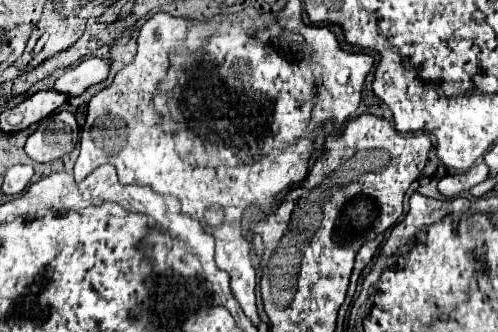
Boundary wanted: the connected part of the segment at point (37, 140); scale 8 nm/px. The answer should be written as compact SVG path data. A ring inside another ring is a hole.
M56 112L42 122L26 140L26 154L36 162L52 162L70 154L78 142L78 124L72 112Z

